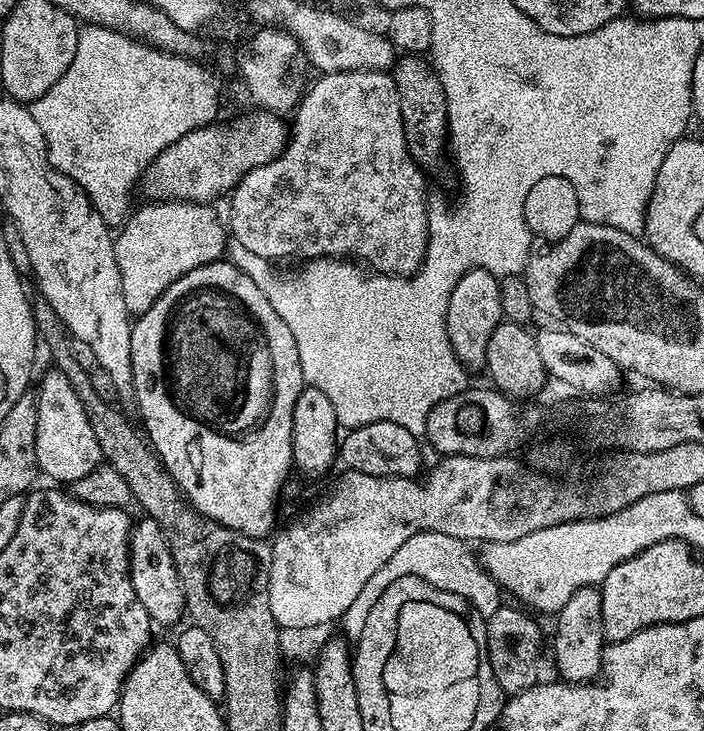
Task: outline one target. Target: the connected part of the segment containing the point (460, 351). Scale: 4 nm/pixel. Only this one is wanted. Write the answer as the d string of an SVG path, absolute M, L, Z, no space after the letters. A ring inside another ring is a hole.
M471 268L466 274L462 274L462 278L458 278L458 286L454 286L454 294L450 294L450 306L446 310L446 330L450 346L454 346L454 354L464 363L465 368L484 368L490 334L494 334L494 330L503 320L498 277L485 268Z

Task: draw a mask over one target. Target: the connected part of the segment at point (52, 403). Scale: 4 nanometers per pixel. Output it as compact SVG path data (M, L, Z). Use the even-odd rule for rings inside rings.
M49 370L41 378L40 389L35 389L34 395L38 410L37 466L39 471L44 476L48 475L52 479L49 481L55 482L57 485L71 486L76 483L78 478L86 478L86 474L90 474L90 470L94 470L102 462L98 438L94 438L90 418L86 418L86 410L82 406L82 398L78 398L78 394L74 394L74 386L70 386L70 378L66 378L66 374L55 370Z

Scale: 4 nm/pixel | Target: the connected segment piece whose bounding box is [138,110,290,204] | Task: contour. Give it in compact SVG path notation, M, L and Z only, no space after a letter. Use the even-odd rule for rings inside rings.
M252 110L245 120L223 128L213 122L205 128L196 128L190 134L178 138L144 171L138 181L139 191L144 191L144 200L188 201L194 204L215 202L219 196L227 197L236 183L250 170L266 166L282 154L288 144L290 128L283 124L279 115L263 110Z

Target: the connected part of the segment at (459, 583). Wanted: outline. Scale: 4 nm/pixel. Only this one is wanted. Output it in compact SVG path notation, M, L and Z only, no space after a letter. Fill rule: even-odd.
M419 532L414 538L408 538L390 556L389 561L362 586L361 593L354 598L346 614L341 617L340 627L342 626L345 632L343 635L350 640L360 637L363 627L366 626L367 615L373 610L387 586L396 582L398 578L410 576L420 577L430 582L436 589L458 594L471 603L480 617L488 619L503 605L502 589L490 578L488 572L481 566L475 551L472 552L470 548L471 545L467 541L437 532Z

